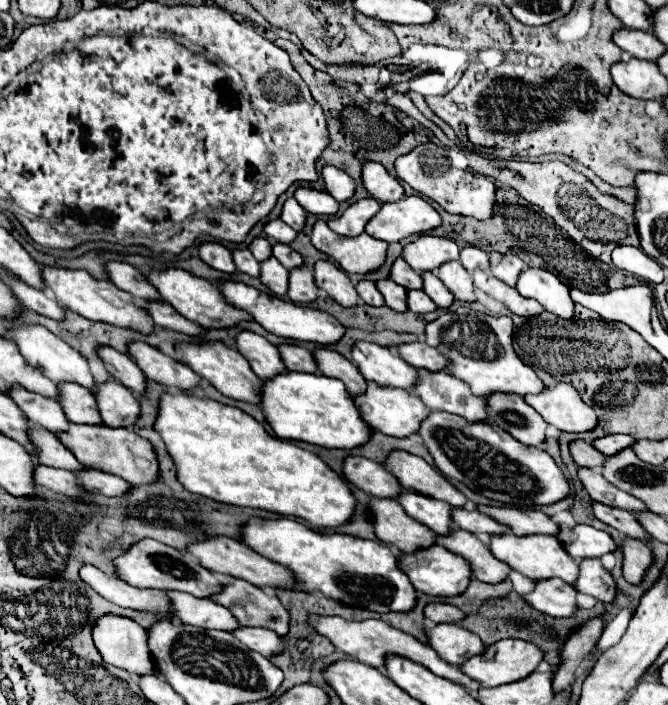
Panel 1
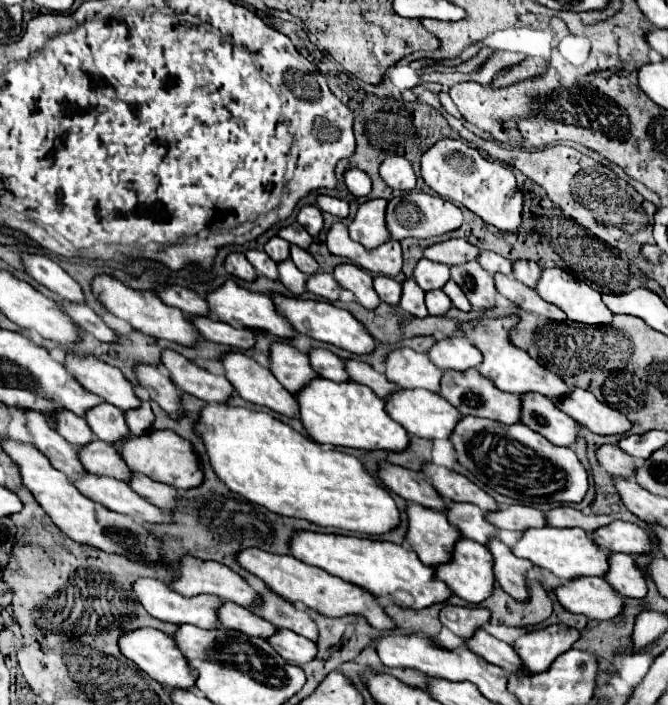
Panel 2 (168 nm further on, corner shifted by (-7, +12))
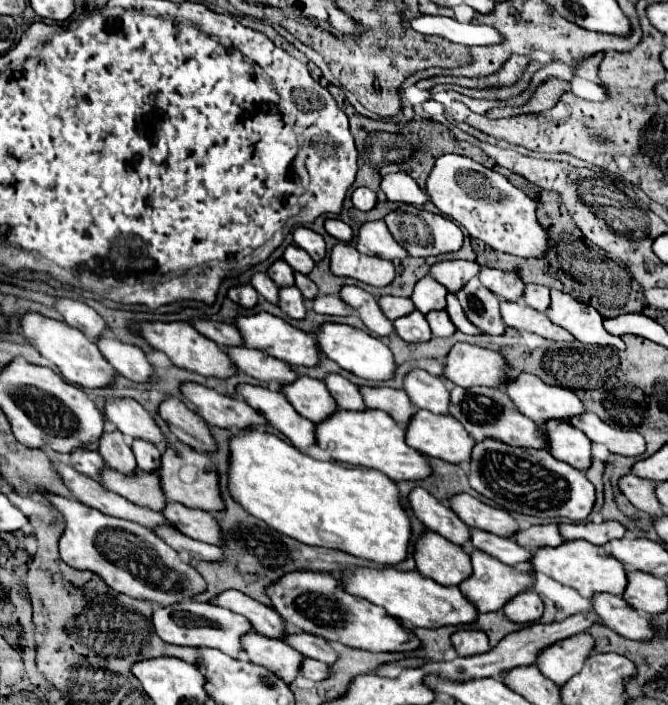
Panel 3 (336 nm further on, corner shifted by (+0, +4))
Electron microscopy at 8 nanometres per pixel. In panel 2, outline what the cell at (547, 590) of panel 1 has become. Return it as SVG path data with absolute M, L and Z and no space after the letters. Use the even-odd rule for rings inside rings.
M587 576L555 588L555 596L563 608L573 614L585 614L595 620L613 620L623 614L625 598L615 592L605 578Z

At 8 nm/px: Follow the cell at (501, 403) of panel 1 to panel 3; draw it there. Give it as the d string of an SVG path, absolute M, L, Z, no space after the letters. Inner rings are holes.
M548 420L544 424L544 436L548 436L548 452L562 462L578 470L590 466L590 440L578 428L566 420Z

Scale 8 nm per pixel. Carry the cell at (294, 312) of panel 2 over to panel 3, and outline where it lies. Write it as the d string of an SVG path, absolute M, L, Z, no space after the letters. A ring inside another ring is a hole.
M334 322L320 324L314 334L316 334L320 354L334 360L344 370L348 370L360 378L366 378L366 380L388 380L388 378L392 378L396 364L394 364L390 348L380 338L376 338L364 330L358 330L358 328L352 328L346 324L334 324Z

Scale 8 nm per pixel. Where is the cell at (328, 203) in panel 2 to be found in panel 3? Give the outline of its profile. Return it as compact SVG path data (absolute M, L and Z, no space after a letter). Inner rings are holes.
M328 218L328 220L324 222L324 228L326 228L326 232L328 232L330 236L338 238L340 242L348 242L348 240L352 238L352 228L350 228L346 222L338 220L338 218Z

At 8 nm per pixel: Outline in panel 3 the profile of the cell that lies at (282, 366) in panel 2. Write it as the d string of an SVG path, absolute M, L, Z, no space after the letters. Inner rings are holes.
M298 376L280 390L294 406L294 410L312 422L320 422L324 416L328 418L338 408L324 382L310 376Z

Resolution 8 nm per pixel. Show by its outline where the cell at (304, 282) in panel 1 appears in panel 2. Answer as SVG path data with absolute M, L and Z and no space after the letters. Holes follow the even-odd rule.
M317 272L315 276L309 276L307 290L329 302L337 302L341 294L341 286L335 282L333 274L325 274L325 272Z

